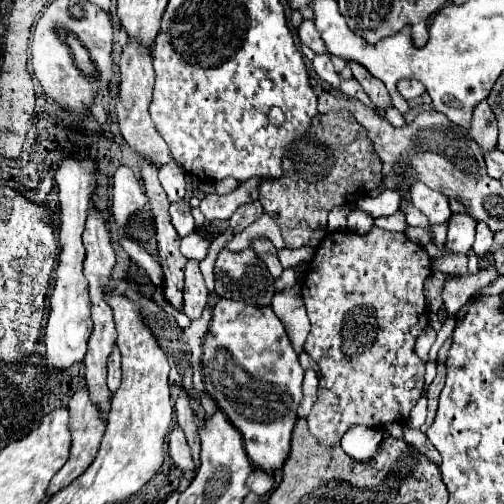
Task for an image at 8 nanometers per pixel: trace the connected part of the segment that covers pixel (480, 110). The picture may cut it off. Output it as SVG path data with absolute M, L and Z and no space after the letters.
M484 98L474 110L470 136L480 144L482 152L488 152L498 140L498 122L496 122L496 116L492 114L488 98Z

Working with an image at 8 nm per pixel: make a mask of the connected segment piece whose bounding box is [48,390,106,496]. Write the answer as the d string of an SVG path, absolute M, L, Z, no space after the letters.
M78 390L72 398L70 398L70 404L68 404L68 410L70 410L70 430L72 430L72 450L70 450L70 460L56 472L56 476L52 478L50 482L50 488L48 488L48 496L56 494L60 488L68 486L74 478L78 478L94 460L96 452L98 452L98 446L102 442L102 436L104 436L104 430L106 430L106 422L102 418L102 412L98 410L98 406L90 400L90 394L88 390Z

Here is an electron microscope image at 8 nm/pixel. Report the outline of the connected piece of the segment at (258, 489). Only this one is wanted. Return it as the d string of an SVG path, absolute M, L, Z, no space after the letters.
M254 468L254 470L250 472L250 476L246 478L246 488L252 490L252 492L256 492L258 496L266 494L268 490L272 490L274 484L276 484L276 482L274 482L268 474L264 474L262 470L258 470L258 468Z

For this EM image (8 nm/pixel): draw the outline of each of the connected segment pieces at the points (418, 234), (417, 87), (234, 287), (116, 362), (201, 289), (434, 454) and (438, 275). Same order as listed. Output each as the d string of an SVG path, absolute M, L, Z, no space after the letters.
M406 228L406 234L414 240L414 242L420 242L422 246L426 242L432 242L432 232L428 228Z
M400 80L398 82L398 92L402 94L402 98L410 100L410 98L418 98L424 94L424 86L420 82L414 80Z
M222 248L218 254L218 260L216 260L214 276L216 276L216 290L214 292L218 296L244 300L244 302L252 302L258 306L266 306L272 300L274 278L272 278L272 274L268 274L268 268L260 260L260 256L254 252L254 248L246 248L240 252L232 252L228 248Z
M114 346L110 356L108 356L108 388L110 392L116 392L118 386L120 386L120 352L118 348Z
M188 260L186 282L184 282L184 314L190 320L200 318L206 302L208 302L208 288L198 268L198 260Z
M404 426L404 440L416 448L420 454L424 454L430 462L434 462L436 466L442 466L442 458L440 458L440 452L434 450L434 446L428 442L426 434L422 434L420 430L410 430Z
M432 272L426 280L426 286L424 286L424 296L426 296L426 304L428 304L428 310L438 314L440 308L442 308L442 288L444 288L444 280L448 280L448 274L442 274L442 272Z

